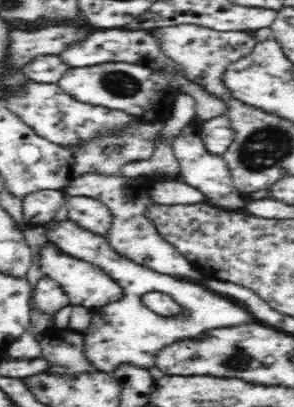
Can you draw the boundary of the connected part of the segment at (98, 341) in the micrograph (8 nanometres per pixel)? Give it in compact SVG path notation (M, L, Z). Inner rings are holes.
M69 218L50 226L47 241L53 243L66 255L98 266L123 290L121 300L107 304L92 314L90 325L83 335L85 356L87 361L97 368L96 371L113 373L117 366L123 364L151 368L155 366L153 358L157 358L157 352L161 352L165 346L173 342L195 340L193 336L201 336L211 328L241 326L241 324L249 324L251 318L254 318L245 306L231 298L213 294L211 290L187 280L179 280L167 274L157 274L152 268L141 266L121 256L111 248L106 235L86 231ZM147 292L169 294L181 306L183 312L181 317L168 318L151 311L141 301Z

